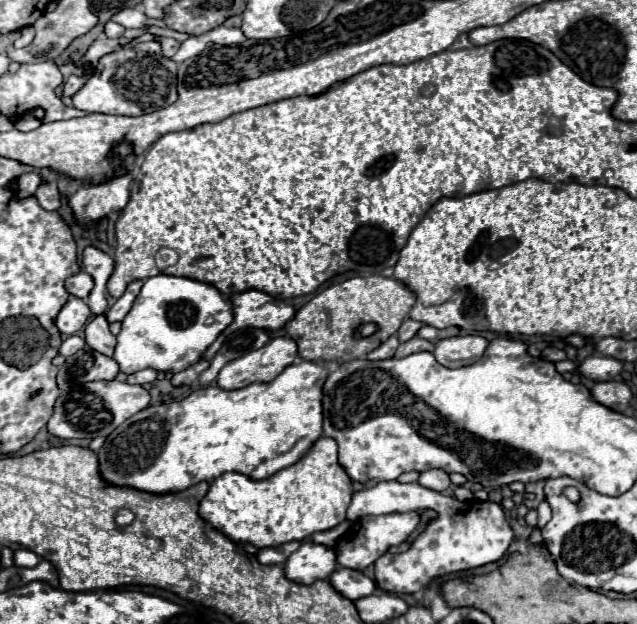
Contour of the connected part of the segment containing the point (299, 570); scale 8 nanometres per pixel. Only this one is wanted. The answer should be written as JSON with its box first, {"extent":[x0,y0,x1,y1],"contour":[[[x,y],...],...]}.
{"extent":[284,542,336,586],"contour":[[[304,542],[304,546],[300,546],[284,564],[286,578],[304,586],[330,578],[336,568],[336,552],[326,546],[314,546],[312,542]]]}

